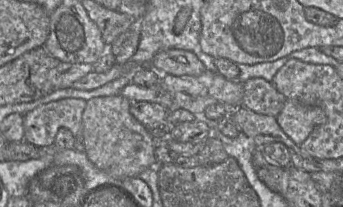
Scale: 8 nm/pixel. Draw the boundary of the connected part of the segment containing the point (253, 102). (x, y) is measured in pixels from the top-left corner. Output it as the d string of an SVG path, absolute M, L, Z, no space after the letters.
M251 78L243 84L242 106L259 114L277 117L287 98L263 78Z

